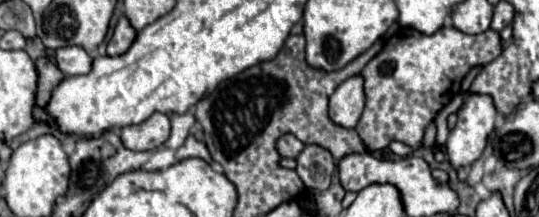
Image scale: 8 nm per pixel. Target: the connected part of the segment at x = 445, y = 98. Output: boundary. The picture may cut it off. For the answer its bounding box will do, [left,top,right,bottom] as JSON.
[356,27,502,151]

